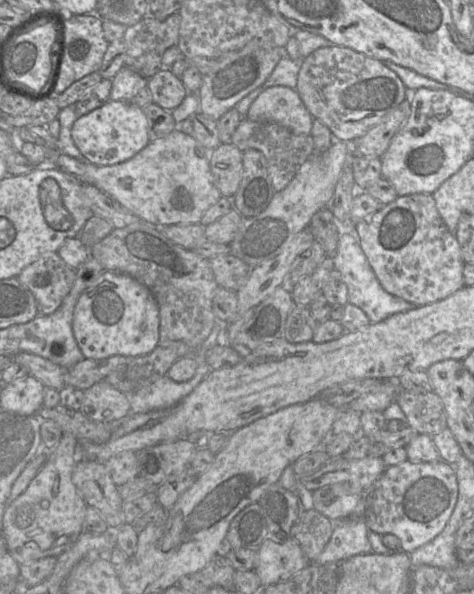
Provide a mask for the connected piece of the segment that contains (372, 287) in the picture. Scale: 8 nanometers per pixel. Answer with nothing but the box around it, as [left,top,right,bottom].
[332,232,415,323]

